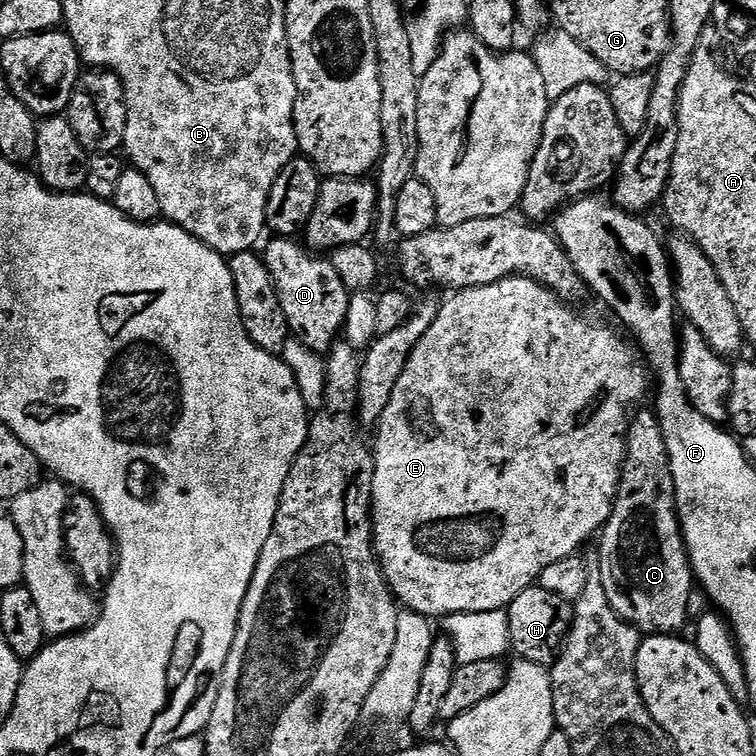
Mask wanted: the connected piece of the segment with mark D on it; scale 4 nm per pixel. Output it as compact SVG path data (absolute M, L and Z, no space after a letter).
M272 238L268 245L267 243L263 245L265 248L262 248L262 255L270 270L270 278L274 278L276 283L278 302L282 302L282 314L286 314L289 333L310 350L327 354L343 333L350 306L350 290L343 284L331 259L312 260L313 253L303 243L300 243L301 245L296 243L300 242L292 238Z

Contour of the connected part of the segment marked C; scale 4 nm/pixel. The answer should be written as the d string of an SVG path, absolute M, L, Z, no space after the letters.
M637 411L628 422L624 468L620 472L620 489L616 491L616 501L612 503L610 518L604 524L598 536L598 541L600 540L600 569L598 569L598 575L602 586L606 590L606 598L610 598L610 606L628 624L639 628L641 633L644 634L676 634L681 631L679 628L688 620L688 603L692 600L692 584L694 588L692 563L688 557L688 547L684 541L684 531L680 525L680 515L676 509L676 487L670 470L670 454L666 450L666 438L662 438L660 420L656 417L655 411L639 412Z

